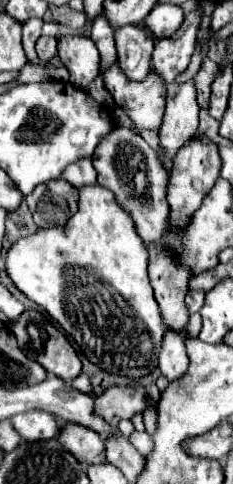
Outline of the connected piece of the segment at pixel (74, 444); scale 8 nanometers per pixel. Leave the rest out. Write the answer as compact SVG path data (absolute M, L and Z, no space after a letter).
M75 424L65 426L61 430L61 434L59 434L59 442L85 468L89 468L91 464L99 464L101 458L105 458L105 444L103 444L103 440L93 430L87 430L85 426L75 426Z

